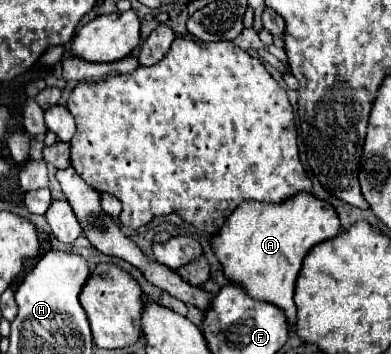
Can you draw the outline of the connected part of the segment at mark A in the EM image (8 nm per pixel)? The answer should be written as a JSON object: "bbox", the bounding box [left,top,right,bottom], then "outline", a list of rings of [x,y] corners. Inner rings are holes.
{"bbox":[211,193,341,327],"outline":[[[299,193],[279,205],[245,201],[225,221],[219,233],[211,237],[215,257],[223,267],[223,275],[243,287],[251,299],[267,301],[279,307],[289,327],[295,325],[297,309],[293,303],[295,279],[301,269],[303,257],[327,239],[333,239],[341,229],[335,209],[311,193]]]}

